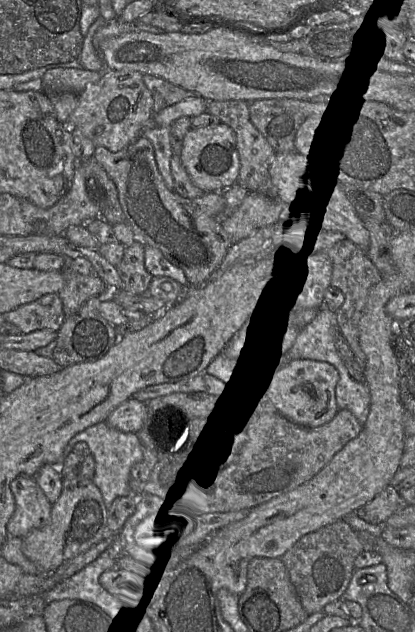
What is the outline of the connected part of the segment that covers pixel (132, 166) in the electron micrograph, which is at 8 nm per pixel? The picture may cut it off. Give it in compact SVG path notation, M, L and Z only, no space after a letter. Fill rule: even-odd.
M143 135L118 152L97 146L94 159L115 183L125 222L132 227L135 241L159 249L170 262L184 271L190 287L203 286L233 244L216 221L216 216L226 205L223 195L205 192L196 198L184 198L169 189L158 170L153 144Z

